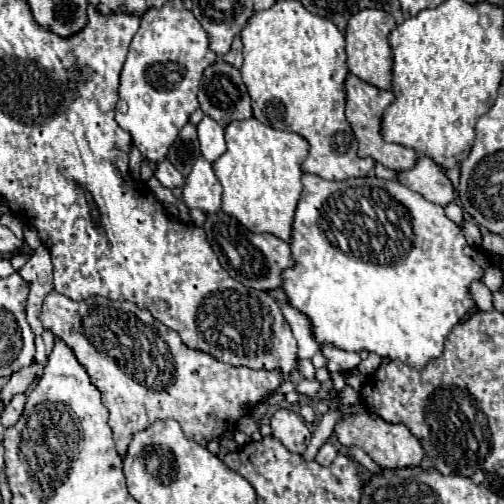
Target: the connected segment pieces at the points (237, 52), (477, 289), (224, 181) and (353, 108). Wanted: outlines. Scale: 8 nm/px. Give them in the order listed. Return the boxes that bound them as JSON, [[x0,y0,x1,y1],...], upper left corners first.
[[222,38,242,68],[470,282,494,312],[214,118,310,242],[346,74,418,170]]

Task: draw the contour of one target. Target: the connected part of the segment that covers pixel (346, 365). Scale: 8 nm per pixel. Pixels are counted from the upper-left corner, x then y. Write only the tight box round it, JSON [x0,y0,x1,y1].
[322,344,360,370]

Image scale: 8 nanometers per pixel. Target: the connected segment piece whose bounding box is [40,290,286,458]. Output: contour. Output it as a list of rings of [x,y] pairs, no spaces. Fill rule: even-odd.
[[[56,290],[50,292],[42,306],[42,324],[50,328],[54,336],[62,338],[76,354],[78,362],[86,368],[92,384],[102,392],[102,402],[110,410],[110,428],[118,454],[124,458],[132,436],[148,428],[156,420],[176,420],[188,440],[206,446],[212,438],[222,436],[228,428],[234,430],[238,420],[258,406],[270,392],[274,392],[284,380],[282,370],[252,370],[246,366],[228,366],[202,350],[184,346],[180,336],[158,322],[148,310],[140,310],[132,302],[114,302],[102,296],[94,296],[82,302],[74,302]]]

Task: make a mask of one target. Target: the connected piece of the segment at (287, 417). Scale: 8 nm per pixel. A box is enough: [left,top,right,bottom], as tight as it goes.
[270,410,312,454]

